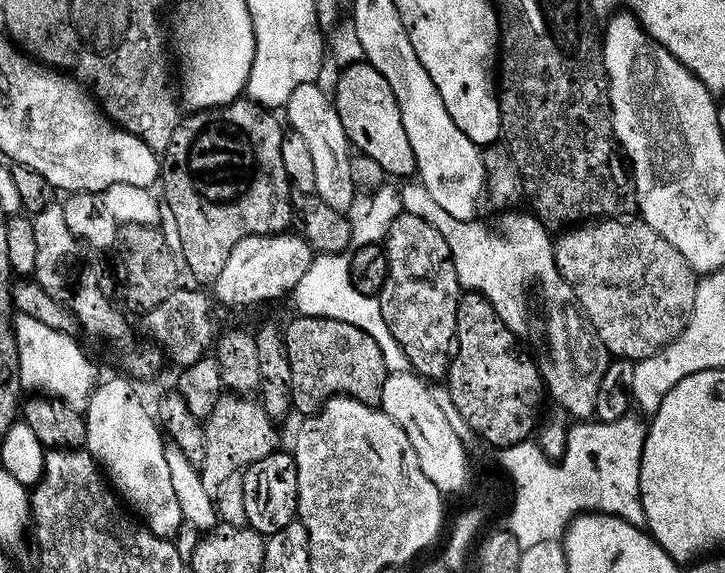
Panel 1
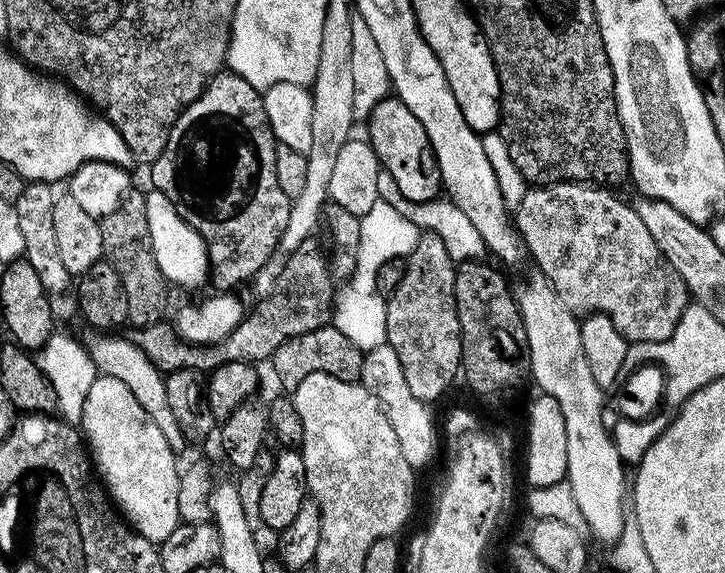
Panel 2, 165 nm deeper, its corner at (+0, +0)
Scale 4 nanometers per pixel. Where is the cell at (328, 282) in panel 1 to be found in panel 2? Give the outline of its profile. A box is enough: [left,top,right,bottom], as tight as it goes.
[332,200,421,351]

